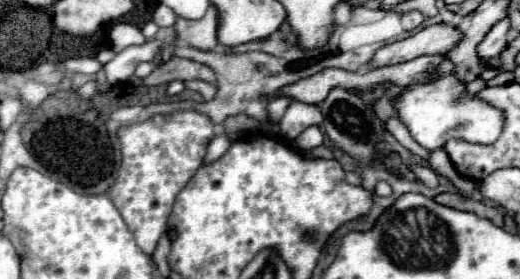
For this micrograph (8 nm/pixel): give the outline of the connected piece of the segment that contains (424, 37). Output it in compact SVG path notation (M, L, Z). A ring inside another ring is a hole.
M446 24L420 28L414 36L410 36L406 40L398 40L388 46L382 46L370 60L370 68L382 68L382 66L390 66L390 64L408 62L408 60L414 60L424 54L448 52L454 48L458 38L460 38L458 30L450 28Z

